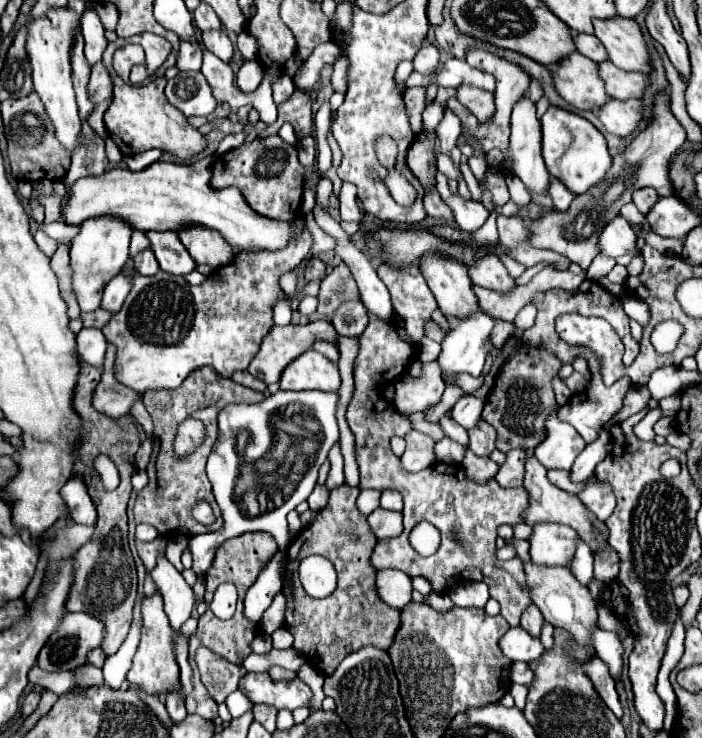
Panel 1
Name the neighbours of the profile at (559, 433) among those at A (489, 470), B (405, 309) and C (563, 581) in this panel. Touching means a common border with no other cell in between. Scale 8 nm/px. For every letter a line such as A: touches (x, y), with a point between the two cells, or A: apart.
A: apart
B: apart
C: apart

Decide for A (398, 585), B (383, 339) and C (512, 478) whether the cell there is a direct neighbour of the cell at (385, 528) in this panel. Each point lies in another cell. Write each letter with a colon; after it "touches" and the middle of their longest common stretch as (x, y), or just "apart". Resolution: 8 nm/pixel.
A: apart
B: touches (398, 534)
C: apart

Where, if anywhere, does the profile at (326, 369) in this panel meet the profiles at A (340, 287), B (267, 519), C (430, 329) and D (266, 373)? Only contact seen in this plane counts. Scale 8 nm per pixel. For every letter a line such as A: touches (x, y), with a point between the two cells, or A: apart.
A: apart
B: touches (308, 389)
C: apart
D: touches (292, 362)

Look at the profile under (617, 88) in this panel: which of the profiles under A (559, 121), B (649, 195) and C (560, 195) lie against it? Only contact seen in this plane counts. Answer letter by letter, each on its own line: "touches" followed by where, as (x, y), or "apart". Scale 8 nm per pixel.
A: apart
B: apart
C: apart

